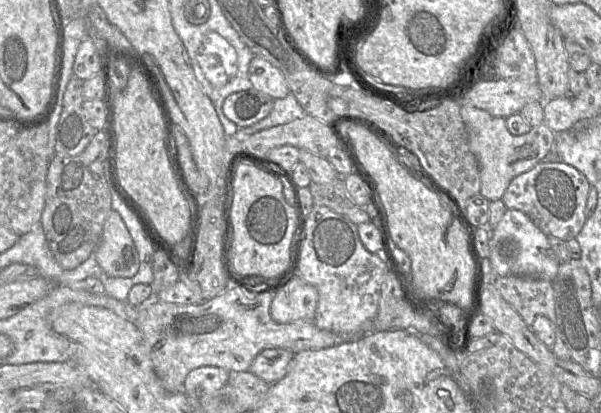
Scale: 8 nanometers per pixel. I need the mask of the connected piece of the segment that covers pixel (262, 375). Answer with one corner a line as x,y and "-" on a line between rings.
282,348
264,349
257,354
247,371
268,384
281,380
289,370
294,353

